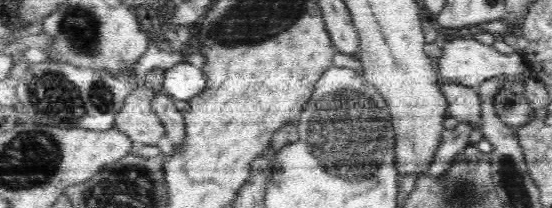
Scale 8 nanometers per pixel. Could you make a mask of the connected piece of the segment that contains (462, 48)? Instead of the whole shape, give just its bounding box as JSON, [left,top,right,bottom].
[436,37,527,87]

